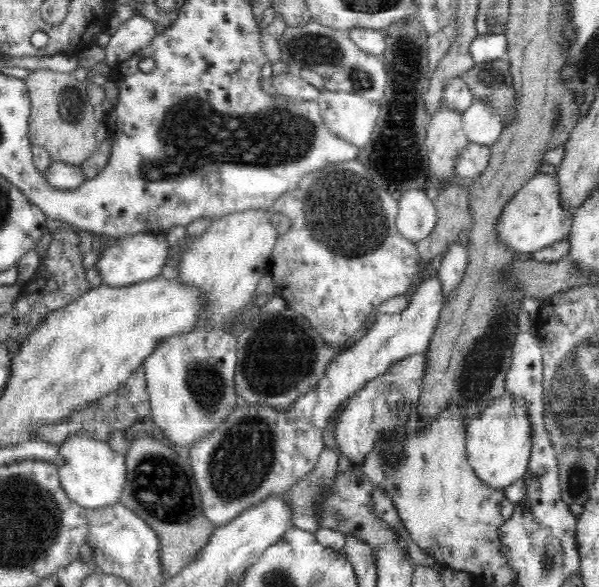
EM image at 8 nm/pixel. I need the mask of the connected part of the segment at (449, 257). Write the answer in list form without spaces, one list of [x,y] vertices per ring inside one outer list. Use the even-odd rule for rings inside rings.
[[[460,242],[449,245],[449,248],[443,254],[442,263],[438,271],[438,277],[443,285],[444,304],[449,302],[449,296],[455,292],[458,284],[468,265],[468,252]]]

